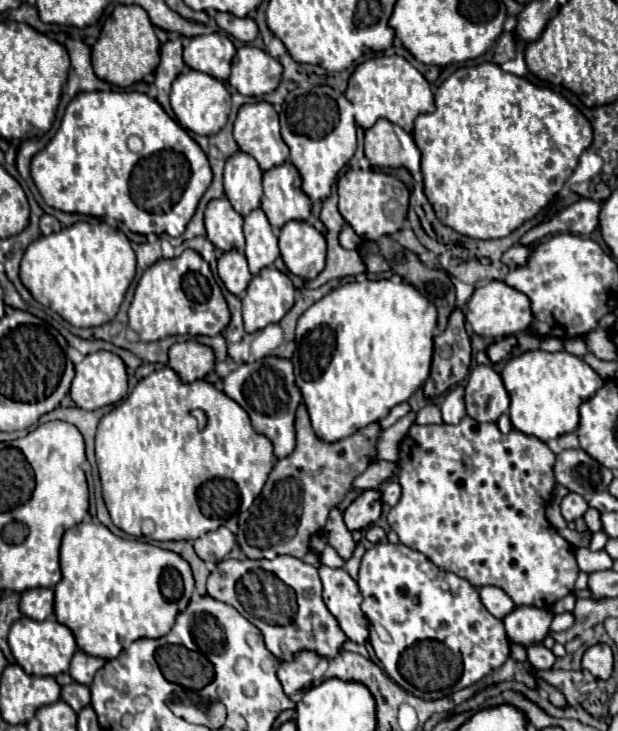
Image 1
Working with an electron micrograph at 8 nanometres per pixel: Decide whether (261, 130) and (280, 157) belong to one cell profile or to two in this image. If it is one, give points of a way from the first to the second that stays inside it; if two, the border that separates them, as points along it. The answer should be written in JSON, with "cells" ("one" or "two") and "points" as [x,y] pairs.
{"cells":"one","points":[[272,143]]}

